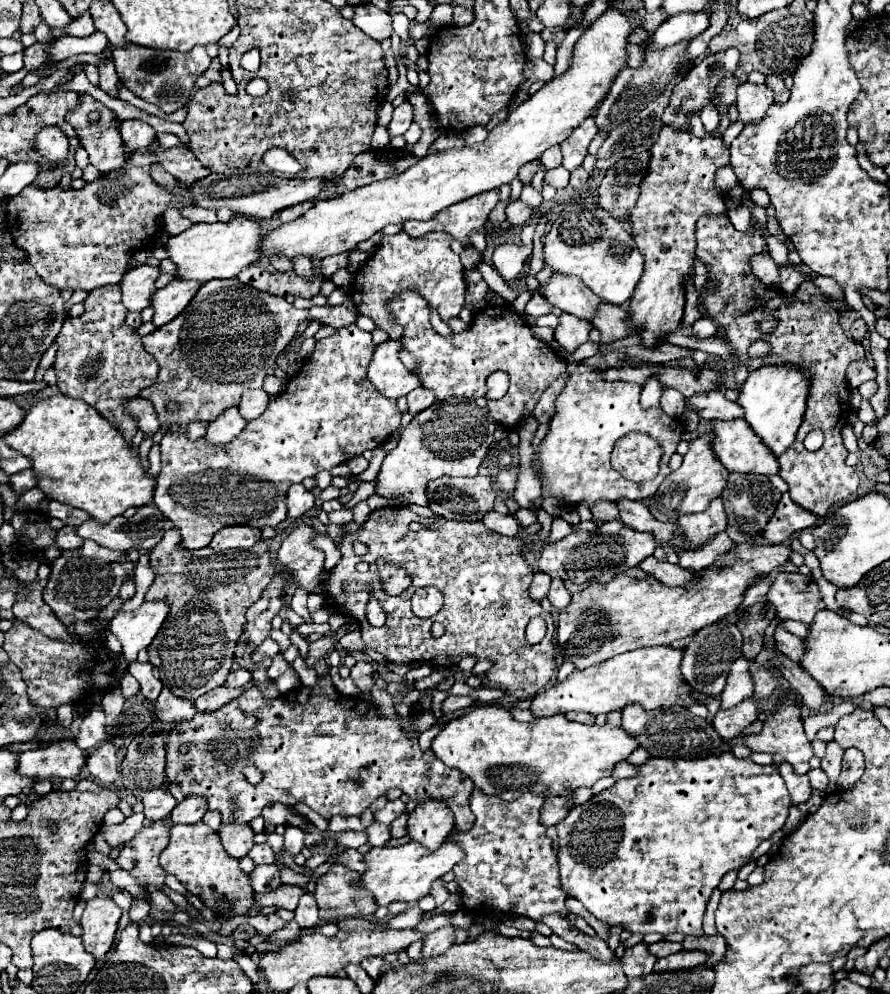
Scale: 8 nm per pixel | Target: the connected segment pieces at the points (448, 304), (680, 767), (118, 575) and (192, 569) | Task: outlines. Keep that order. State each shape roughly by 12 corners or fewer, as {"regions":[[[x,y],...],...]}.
{"regions":[[[383,236],[357,270],[357,312],[387,330],[389,294],[417,290],[443,322],[465,304],[453,236]],[[649,758],[557,824],[567,896],[701,936],[781,830],[777,766]],[[93,540],[51,564],[43,600],[93,620],[133,564]],[[151,550],[145,600],[169,602],[149,662],[173,694],[221,686],[275,574],[245,552]]]}

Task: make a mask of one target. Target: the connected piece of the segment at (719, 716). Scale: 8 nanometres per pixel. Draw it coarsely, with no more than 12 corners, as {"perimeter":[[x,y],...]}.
{"perimeter":[[747,698],[719,710],[713,728],[729,742],[757,720],[757,702]]}

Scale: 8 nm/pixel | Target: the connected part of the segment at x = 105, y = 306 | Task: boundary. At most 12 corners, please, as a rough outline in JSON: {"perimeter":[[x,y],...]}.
{"perimeter":[[101,286],[57,336],[57,388],[137,434],[123,398],[159,364]]}

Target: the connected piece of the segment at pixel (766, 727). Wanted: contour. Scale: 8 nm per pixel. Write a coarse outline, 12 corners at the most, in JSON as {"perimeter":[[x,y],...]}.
{"perimeter":[[787,694],[759,734],[737,738],[753,752],[779,754],[801,776],[813,748],[799,700]]}

